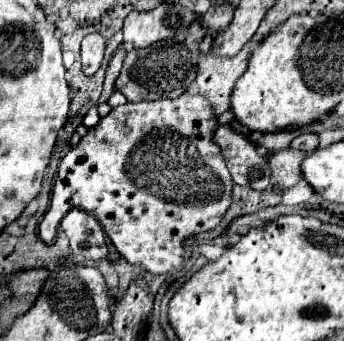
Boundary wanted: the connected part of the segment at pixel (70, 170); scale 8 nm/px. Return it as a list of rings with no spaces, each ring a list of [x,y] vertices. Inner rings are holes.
[[[185,92],[173,100],[127,102],[113,108],[63,156],[55,176],[51,208],[43,216],[39,228],[41,240],[51,244],[63,216],[71,208],[83,208],[99,220],[105,234],[129,264],[139,266],[153,276],[177,272],[185,260],[185,242],[215,230],[231,206],[233,180],[227,172],[221,148],[213,142],[217,126],[217,114],[211,108],[211,102],[199,94]]]

